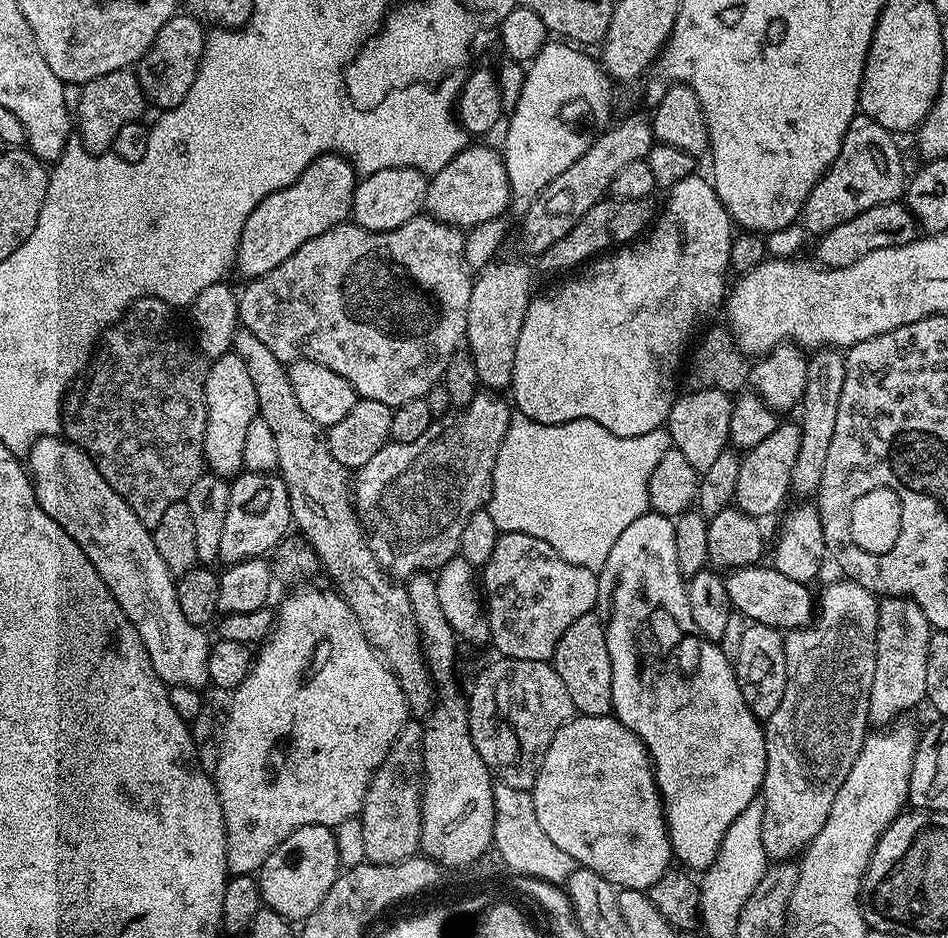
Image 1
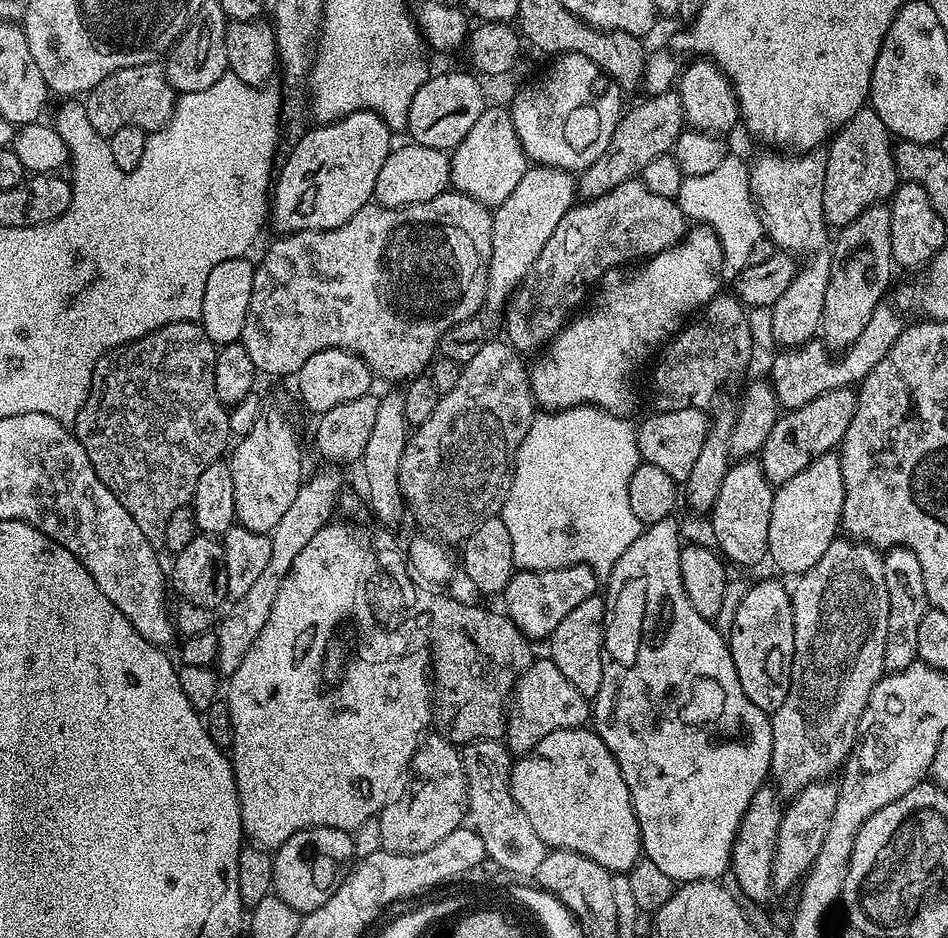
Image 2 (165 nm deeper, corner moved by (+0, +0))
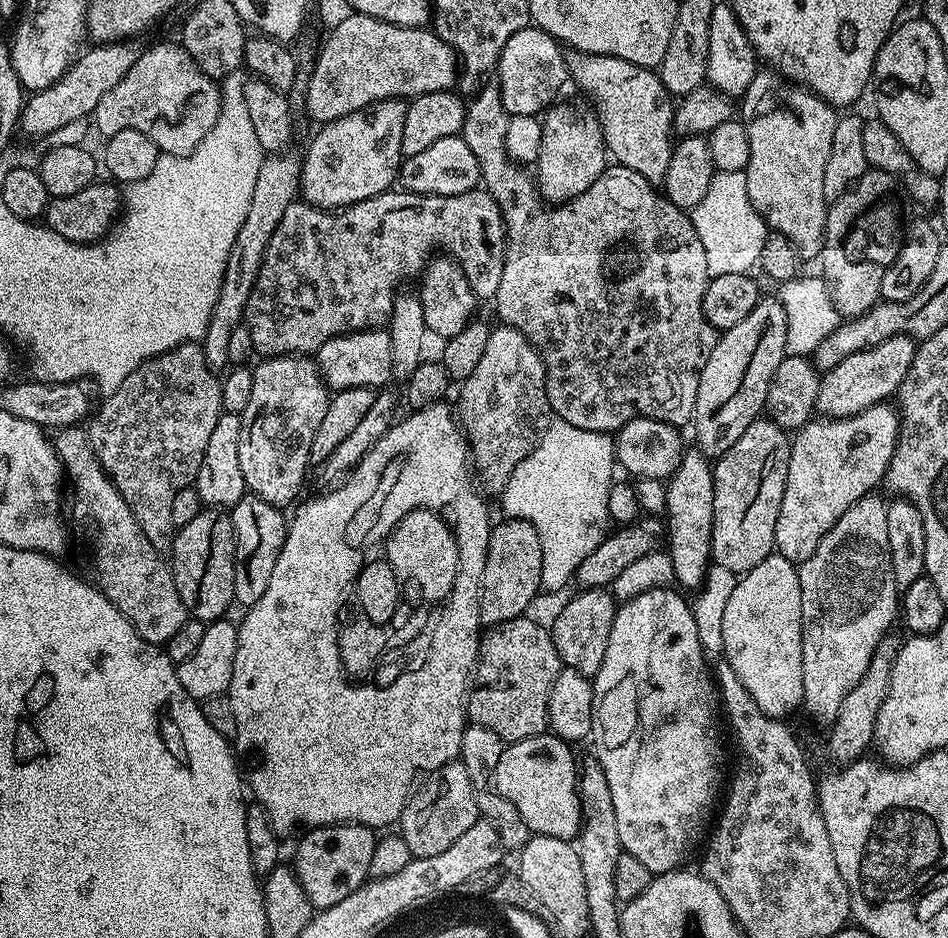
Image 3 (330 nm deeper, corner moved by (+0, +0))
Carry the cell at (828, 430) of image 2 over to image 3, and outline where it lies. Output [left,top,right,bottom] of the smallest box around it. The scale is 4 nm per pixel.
[816,336,917,418]

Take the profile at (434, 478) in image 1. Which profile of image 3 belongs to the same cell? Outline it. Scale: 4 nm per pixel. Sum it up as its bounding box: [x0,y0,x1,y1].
[458,326,550,494]

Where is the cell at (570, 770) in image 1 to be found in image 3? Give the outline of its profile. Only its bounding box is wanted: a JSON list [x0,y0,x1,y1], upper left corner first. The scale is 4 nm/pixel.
[492,734,582,842]

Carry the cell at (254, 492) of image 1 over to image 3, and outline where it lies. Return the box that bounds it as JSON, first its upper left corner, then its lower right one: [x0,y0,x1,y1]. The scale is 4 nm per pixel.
[238,354,330,506]

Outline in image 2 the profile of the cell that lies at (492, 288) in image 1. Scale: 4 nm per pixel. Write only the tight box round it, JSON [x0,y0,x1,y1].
[484,166,578,309]

